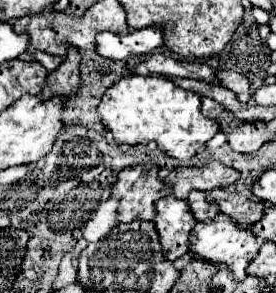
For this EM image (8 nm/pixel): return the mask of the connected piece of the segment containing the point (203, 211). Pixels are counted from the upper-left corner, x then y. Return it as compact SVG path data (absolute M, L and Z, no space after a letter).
M191 191L185 201L189 203L189 209L197 221L211 221L217 215L217 207L213 203L207 203L205 193L201 191Z

